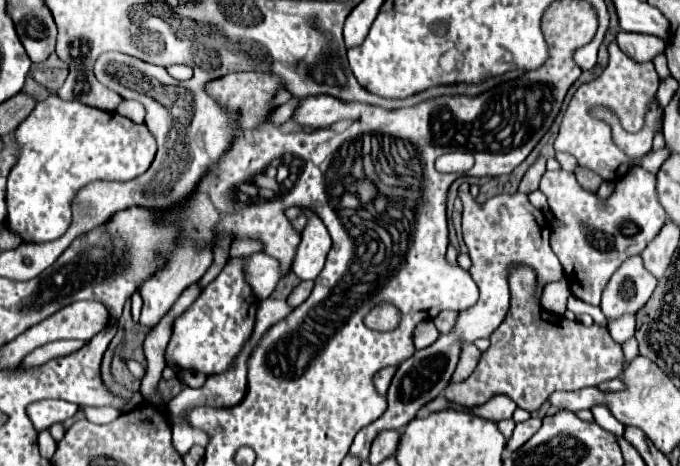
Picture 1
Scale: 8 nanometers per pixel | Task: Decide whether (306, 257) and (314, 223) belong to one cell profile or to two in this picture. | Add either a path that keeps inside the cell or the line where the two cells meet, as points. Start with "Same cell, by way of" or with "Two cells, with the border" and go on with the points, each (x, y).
Same cell, by way of (307, 257)

